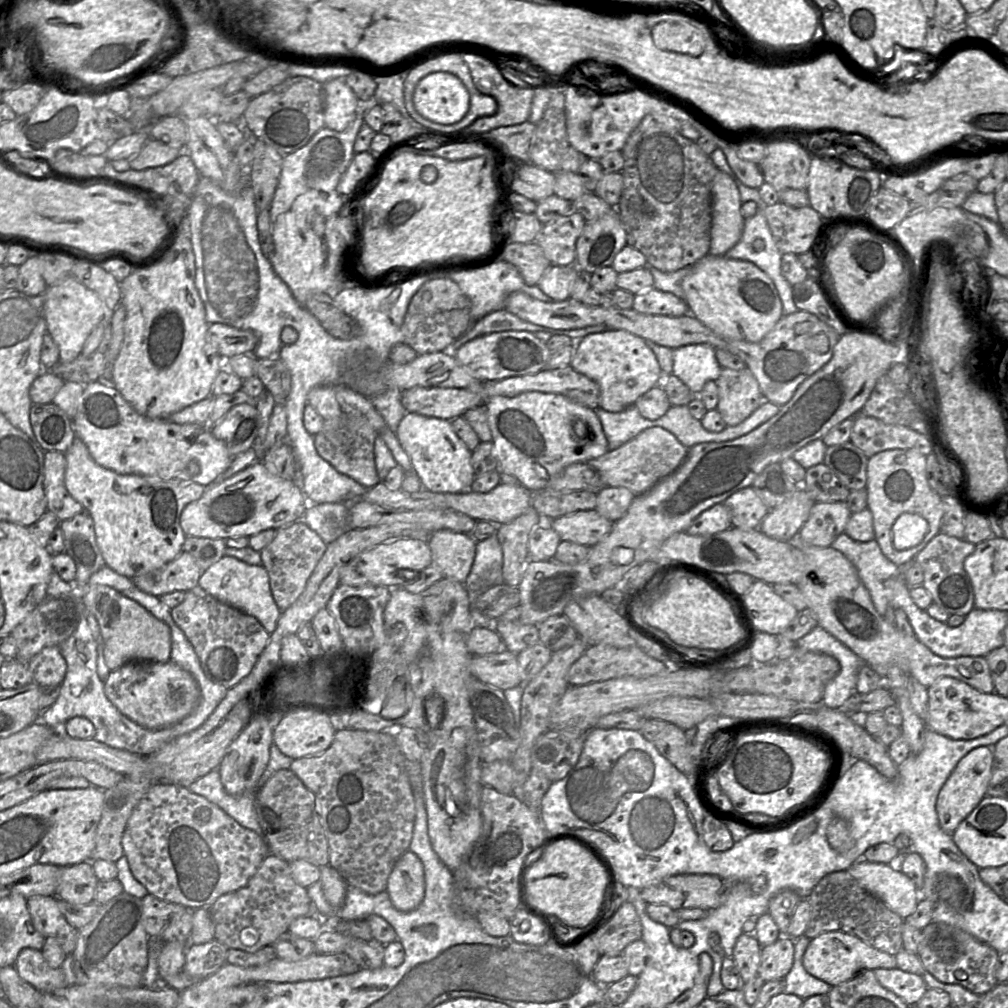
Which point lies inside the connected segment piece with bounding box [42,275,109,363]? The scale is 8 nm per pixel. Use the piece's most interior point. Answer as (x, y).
(71, 310)

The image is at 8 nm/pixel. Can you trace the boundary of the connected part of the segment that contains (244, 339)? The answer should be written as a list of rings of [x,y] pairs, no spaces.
[[[221,323],[209,324],[211,342],[224,359],[242,354],[252,354],[259,343],[258,336],[251,330],[240,330]]]

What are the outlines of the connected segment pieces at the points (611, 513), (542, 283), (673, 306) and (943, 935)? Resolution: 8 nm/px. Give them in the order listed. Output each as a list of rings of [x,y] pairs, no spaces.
[[[605,486],[597,493],[595,509],[603,517],[616,522],[627,512],[635,496],[625,487]]]
[[[551,265],[543,274],[537,286],[553,301],[563,301],[570,298],[571,287],[576,278],[576,265]]]
[[[655,288],[635,294],[632,309],[643,314],[672,317],[684,316],[689,313],[688,306],[683,299]]]
[[[931,922],[921,930],[917,955],[938,981],[962,986],[977,995],[987,993],[999,983],[996,978],[999,953],[969,933],[945,923]]]

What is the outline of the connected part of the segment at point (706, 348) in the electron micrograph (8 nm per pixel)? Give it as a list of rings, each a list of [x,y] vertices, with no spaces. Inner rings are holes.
[[[690,344],[673,349],[673,371],[692,392],[698,396],[706,382],[716,381],[723,369],[715,354],[715,348],[707,344]]]

